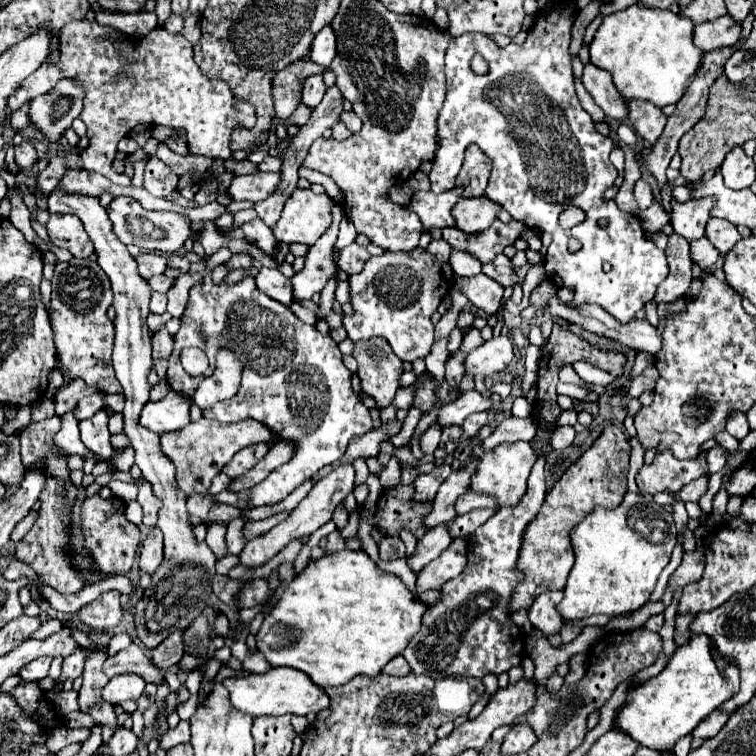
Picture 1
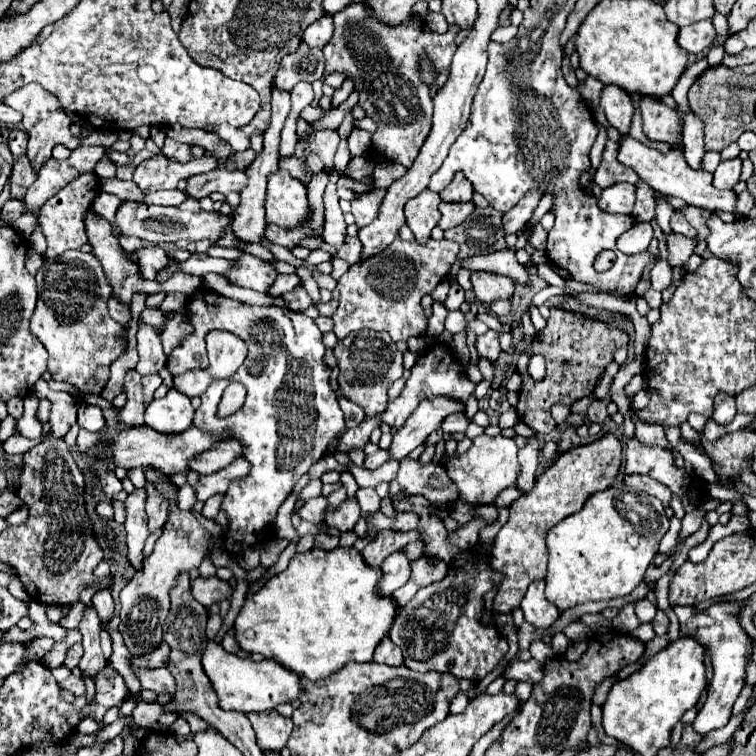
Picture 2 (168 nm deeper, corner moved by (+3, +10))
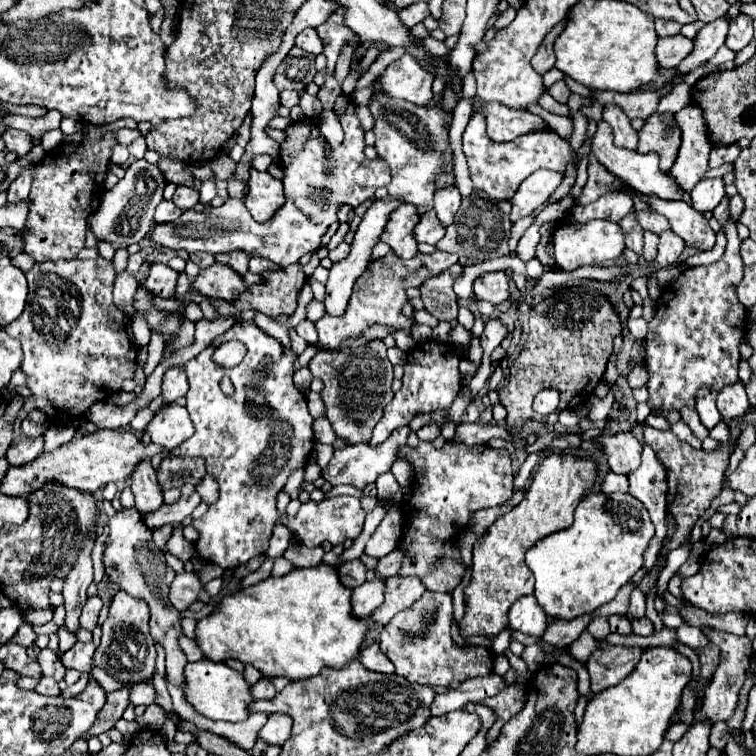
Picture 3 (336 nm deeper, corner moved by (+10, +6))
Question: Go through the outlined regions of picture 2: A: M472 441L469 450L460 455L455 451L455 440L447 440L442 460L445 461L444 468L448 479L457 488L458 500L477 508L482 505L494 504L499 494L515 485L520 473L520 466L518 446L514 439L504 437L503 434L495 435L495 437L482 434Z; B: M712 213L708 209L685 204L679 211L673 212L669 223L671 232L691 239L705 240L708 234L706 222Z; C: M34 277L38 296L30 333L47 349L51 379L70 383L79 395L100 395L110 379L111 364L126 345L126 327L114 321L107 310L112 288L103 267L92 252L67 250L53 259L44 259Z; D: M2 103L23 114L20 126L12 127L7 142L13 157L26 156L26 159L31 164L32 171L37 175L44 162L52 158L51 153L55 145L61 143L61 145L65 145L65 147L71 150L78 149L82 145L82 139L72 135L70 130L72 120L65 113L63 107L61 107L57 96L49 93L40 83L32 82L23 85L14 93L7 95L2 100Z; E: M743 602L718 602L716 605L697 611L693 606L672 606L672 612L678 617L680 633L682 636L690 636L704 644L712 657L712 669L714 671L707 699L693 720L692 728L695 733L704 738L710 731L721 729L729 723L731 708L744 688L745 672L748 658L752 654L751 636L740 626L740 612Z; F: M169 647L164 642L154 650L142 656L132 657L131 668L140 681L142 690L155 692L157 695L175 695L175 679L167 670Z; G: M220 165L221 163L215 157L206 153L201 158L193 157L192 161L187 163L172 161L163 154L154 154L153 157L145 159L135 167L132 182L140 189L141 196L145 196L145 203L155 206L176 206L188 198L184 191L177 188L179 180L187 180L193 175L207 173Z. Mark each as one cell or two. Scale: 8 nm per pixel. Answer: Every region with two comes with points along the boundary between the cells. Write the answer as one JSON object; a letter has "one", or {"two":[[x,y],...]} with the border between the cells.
{"A":"one","B":{"two":[[679,210],[685,220],[695,230],[696,237]]},"C":"one","D":{"two":[[18,127],[27,136],[26,155]]},"E":"one","F":{"two":[[165,667],[144,667],[133,670]]},"G":{"two":[[176,188],[162,189],[144,195]]}}

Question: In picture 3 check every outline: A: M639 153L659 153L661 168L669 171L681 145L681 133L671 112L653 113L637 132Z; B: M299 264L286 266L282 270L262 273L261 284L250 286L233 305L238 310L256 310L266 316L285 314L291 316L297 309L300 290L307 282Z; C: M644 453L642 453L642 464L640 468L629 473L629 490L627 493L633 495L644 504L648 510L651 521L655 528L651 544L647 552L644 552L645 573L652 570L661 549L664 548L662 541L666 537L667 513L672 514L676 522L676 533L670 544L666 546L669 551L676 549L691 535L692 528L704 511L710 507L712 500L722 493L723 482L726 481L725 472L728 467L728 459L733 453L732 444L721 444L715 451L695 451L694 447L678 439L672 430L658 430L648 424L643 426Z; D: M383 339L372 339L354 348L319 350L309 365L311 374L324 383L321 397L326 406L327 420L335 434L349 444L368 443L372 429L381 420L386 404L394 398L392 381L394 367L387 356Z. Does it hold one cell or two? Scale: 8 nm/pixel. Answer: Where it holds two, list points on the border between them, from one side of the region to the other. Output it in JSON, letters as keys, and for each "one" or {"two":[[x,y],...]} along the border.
{"A":"one","B":"one","C":{"two":[[643,441],[655,452],[655,455],[666,471],[667,512]]},"D":"one"}

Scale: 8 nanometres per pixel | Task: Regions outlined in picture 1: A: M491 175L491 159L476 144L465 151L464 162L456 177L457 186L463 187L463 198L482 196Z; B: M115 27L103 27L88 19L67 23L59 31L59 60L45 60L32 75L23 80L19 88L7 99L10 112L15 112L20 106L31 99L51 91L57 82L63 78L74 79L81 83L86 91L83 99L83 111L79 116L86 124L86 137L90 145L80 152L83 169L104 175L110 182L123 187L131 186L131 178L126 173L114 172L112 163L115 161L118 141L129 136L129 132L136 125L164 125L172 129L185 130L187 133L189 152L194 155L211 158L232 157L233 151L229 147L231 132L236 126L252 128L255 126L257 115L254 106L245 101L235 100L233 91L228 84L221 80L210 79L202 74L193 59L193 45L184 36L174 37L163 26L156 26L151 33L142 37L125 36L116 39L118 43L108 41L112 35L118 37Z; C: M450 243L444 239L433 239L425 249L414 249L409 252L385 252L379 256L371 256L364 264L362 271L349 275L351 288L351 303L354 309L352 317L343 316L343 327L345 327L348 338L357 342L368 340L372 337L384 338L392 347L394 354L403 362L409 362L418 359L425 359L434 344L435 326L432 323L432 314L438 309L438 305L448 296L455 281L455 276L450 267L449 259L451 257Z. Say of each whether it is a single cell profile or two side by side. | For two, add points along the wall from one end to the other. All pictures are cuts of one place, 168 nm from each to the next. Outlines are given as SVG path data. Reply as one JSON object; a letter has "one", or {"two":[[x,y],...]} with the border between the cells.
{"A":"one","B":"one","C":"one"}

